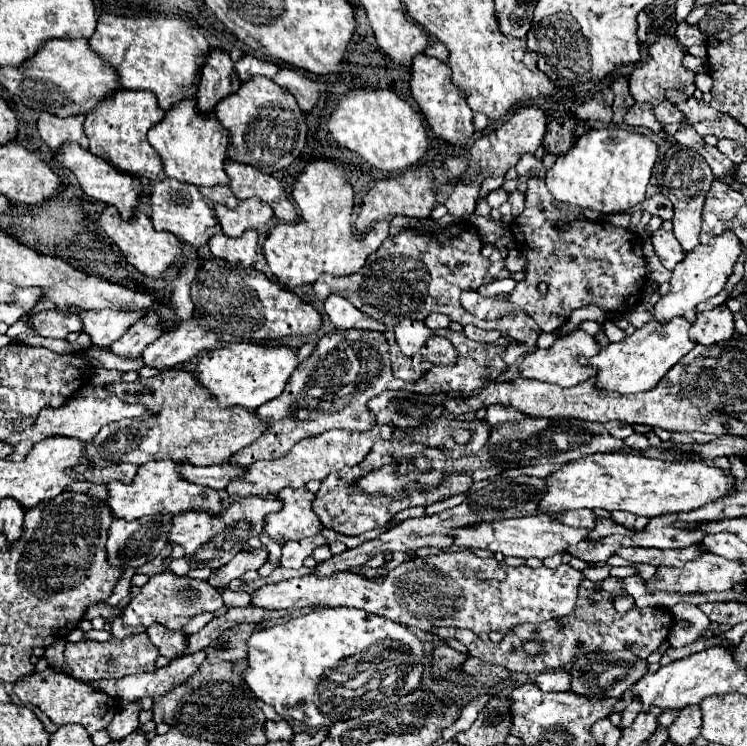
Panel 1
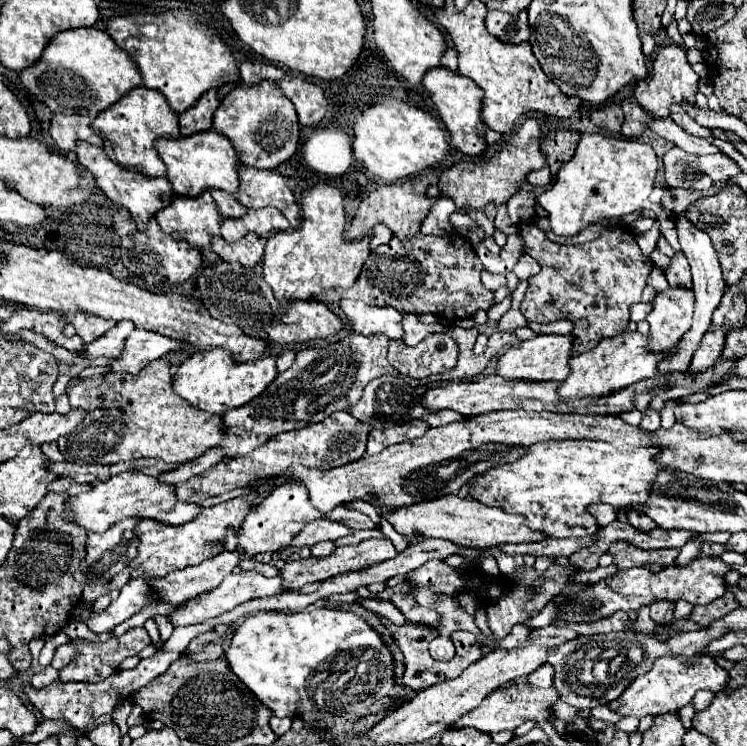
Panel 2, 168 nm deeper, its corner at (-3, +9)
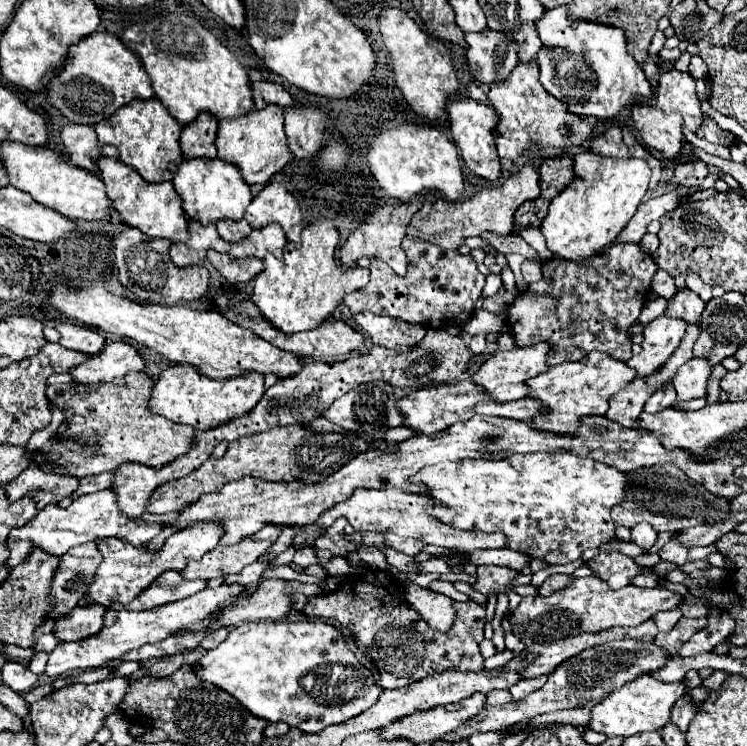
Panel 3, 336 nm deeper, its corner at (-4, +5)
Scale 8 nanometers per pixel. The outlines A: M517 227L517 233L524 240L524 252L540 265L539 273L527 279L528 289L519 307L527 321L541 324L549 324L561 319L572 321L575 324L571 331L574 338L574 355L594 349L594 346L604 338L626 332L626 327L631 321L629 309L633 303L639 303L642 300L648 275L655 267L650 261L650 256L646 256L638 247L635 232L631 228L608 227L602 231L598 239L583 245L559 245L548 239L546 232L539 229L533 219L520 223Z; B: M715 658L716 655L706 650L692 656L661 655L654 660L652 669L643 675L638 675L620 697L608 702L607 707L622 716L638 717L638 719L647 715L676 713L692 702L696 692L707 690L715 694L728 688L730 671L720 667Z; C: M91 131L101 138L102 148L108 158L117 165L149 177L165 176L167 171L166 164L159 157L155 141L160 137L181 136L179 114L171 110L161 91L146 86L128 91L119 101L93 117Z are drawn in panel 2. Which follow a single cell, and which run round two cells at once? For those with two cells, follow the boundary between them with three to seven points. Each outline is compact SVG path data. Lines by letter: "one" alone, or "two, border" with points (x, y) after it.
A: one
B: one
C: one

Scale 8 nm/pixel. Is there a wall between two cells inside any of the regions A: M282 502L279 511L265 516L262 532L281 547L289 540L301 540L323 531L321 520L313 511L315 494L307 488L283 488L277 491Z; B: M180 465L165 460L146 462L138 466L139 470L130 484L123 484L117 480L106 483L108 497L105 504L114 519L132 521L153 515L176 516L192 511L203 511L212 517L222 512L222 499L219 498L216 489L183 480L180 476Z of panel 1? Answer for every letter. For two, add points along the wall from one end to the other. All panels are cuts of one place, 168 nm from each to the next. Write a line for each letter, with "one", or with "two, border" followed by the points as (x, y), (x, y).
A: one
B: one

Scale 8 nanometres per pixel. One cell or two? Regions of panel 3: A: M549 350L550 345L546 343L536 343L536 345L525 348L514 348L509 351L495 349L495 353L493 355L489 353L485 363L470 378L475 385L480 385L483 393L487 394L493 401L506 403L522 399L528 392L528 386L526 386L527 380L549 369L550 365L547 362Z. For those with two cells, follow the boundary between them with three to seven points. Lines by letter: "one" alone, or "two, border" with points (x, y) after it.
A: one

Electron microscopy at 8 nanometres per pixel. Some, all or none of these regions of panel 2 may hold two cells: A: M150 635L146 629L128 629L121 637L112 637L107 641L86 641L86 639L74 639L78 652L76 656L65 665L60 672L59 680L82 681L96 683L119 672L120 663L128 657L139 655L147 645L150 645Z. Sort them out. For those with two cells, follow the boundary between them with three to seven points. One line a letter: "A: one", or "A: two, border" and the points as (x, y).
A: one

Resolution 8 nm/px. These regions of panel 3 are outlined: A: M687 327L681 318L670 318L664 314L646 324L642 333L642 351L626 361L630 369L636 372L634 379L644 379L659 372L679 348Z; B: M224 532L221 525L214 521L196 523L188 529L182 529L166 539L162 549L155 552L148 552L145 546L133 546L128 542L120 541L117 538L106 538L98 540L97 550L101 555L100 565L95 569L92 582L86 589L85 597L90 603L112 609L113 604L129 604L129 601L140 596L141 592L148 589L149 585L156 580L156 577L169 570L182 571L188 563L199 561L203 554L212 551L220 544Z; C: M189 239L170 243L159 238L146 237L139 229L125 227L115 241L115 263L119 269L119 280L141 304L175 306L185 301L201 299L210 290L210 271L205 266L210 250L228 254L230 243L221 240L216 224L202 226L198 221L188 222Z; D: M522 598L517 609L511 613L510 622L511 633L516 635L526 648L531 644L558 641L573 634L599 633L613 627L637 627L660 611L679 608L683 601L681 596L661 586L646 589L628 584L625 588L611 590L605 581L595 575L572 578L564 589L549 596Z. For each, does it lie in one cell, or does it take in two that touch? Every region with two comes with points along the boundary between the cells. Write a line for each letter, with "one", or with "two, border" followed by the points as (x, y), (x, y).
A: one
B: one
C: two, border (172, 243), (169, 246), (169, 255), (177, 266), (184, 267), (204, 264)
D: one

